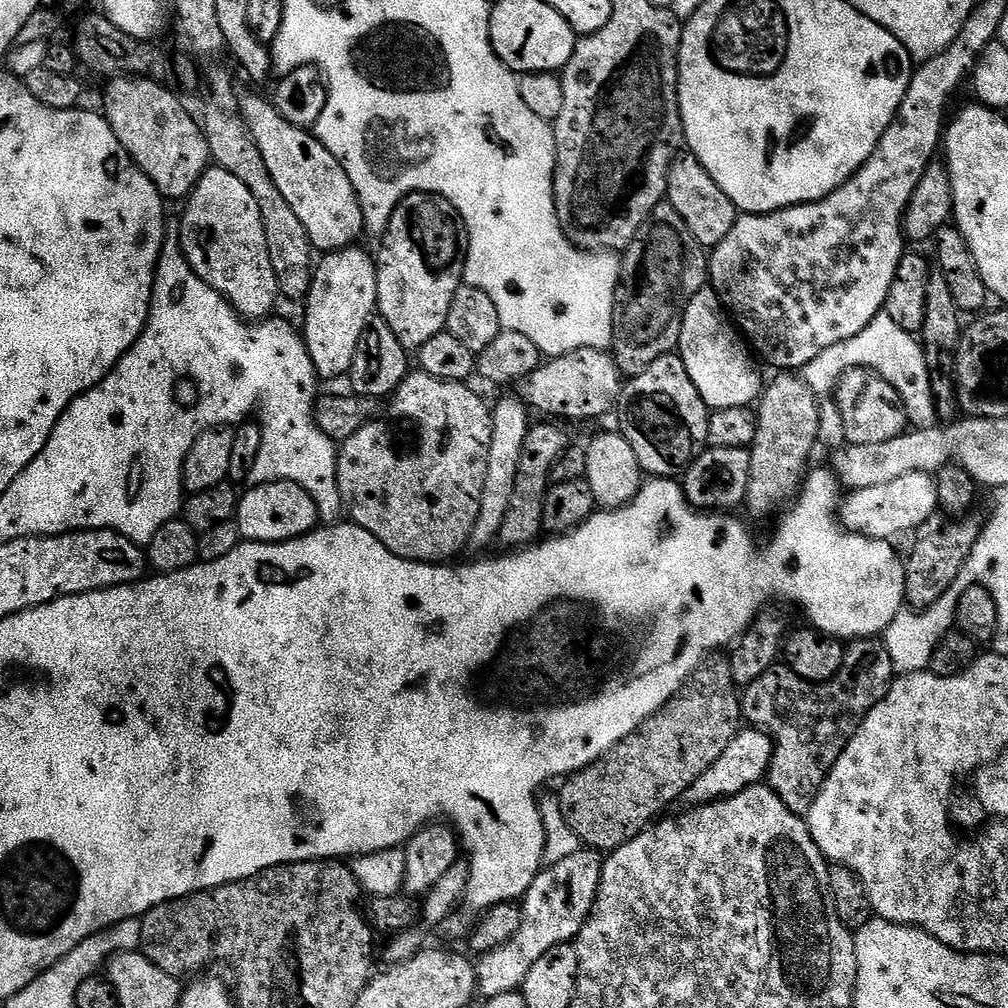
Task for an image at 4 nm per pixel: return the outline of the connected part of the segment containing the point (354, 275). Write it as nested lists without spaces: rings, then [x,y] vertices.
[[[349,246],[340,249],[339,252],[329,252],[323,257],[324,261],[317,263],[314,268],[314,275],[312,277],[312,286],[308,289],[306,297],[306,305],[308,309],[304,312],[304,328],[302,327],[302,337],[308,349],[308,354],[312,359],[312,365],[316,369],[317,377],[324,378],[324,376],[340,376],[349,371],[352,366],[352,360],[356,356],[356,346],[360,341],[360,335],[364,332],[364,327],[368,325],[368,321],[373,319],[374,313],[377,311],[376,307],[376,261],[371,255],[360,249],[360,246]]]

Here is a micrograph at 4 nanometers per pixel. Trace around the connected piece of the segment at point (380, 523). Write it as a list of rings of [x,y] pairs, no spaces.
[[[419,370],[409,371],[404,381],[391,393],[388,405],[384,408],[384,416],[377,420],[365,419],[364,424],[352,436],[339,445],[336,457],[336,481],[338,482],[338,494],[343,511],[351,523],[357,524],[362,530],[374,534],[386,550],[390,550],[398,558],[403,560],[418,560],[421,564],[434,564],[448,562],[465,547],[469,547],[472,531],[478,522],[478,510],[482,506],[482,486],[486,486],[486,466],[490,454],[490,438],[492,437],[492,408],[484,405],[484,400],[468,388],[467,383],[455,380],[439,380],[430,374]]]

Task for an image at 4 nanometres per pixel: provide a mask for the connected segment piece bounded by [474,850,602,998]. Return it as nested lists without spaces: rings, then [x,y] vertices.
[[[581,850],[570,854],[570,858],[562,858],[562,862],[547,865],[540,871],[522,897],[520,925],[516,933],[505,944],[499,944],[496,948],[483,953],[479,957],[480,965],[479,962],[475,965],[476,983],[479,991],[485,992],[485,997],[517,991],[523,985],[530,966],[534,966],[534,962],[538,962],[538,958],[542,958],[546,950],[569,943],[580,932],[581,926],[592,910],[592,903],[596,900],[596,891],[600,887],[601,867],[602,856],[599,851]]]

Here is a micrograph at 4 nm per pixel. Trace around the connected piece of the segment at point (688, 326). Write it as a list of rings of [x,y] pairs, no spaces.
[[[710,286],[698,290],[684,308],[678,355],[686,366],[686,374],[690,374],[690,382],[698,384],[698,394],[702,394],[709,405],[746,408],[760,399],[762,383],[754,353]]]

